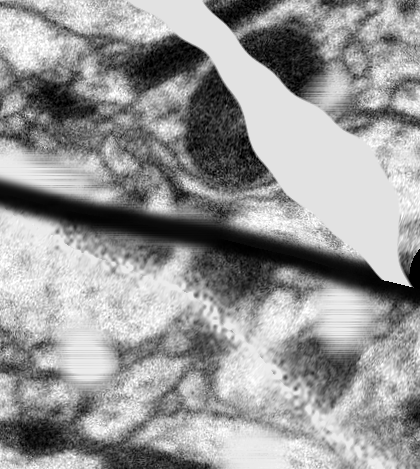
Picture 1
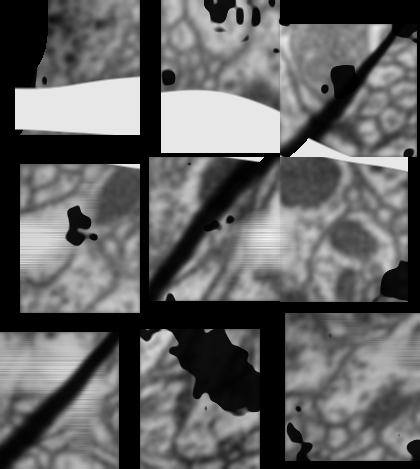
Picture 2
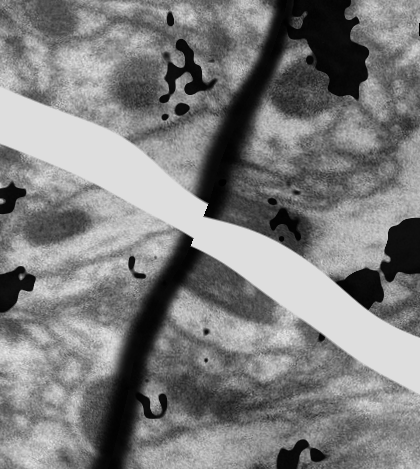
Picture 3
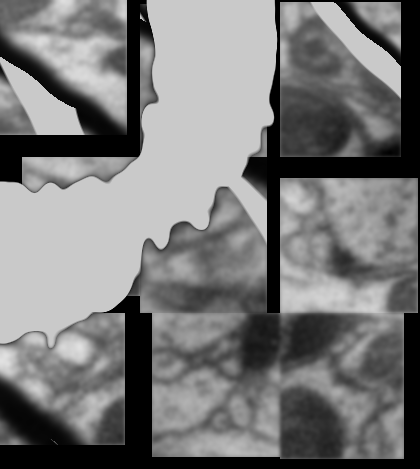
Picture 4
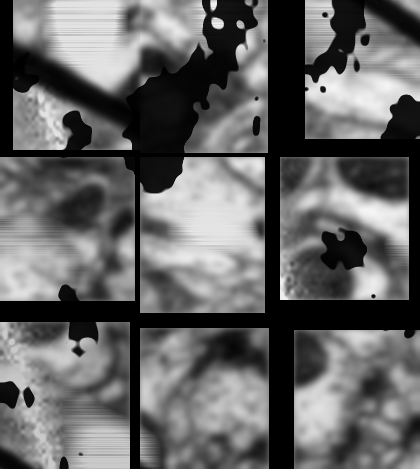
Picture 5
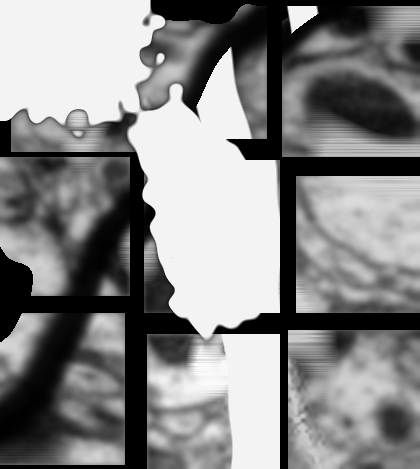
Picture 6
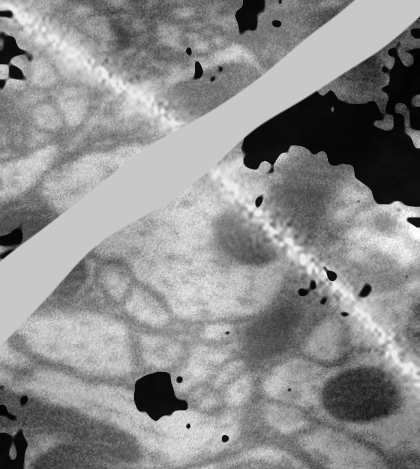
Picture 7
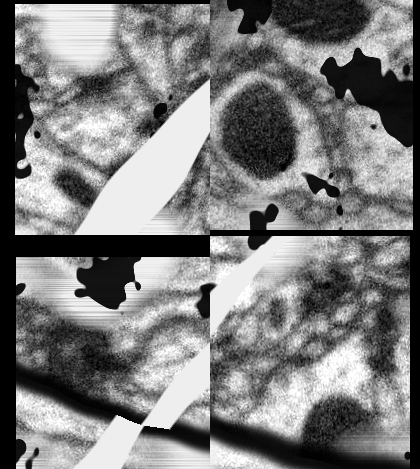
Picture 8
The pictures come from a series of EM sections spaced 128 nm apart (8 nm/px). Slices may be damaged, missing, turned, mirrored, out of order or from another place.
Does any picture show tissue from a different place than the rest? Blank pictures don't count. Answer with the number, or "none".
2

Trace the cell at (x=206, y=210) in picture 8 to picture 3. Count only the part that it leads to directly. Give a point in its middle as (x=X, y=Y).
(x=111, y=86)

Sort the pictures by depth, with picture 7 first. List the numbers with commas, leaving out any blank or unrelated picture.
7, 1, 4, 6, 3, 5, 8

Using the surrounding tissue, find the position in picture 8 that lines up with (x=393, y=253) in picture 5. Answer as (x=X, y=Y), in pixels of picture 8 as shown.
(x=326, y=98)

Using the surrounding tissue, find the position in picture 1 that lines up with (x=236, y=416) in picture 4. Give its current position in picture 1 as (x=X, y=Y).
(x=187, y=392)

